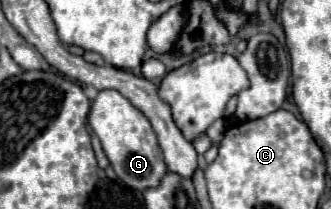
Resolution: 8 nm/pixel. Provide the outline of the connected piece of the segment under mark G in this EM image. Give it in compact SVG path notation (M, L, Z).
M102 89L98 97L92 101L88 113L90 129L98 135L110 165L114 167L120 181L136 191L154 189L166 175L166 163L162 157L162 149L158 149L156 133L148 121L148 117L138 111L122 93L116 89Z

